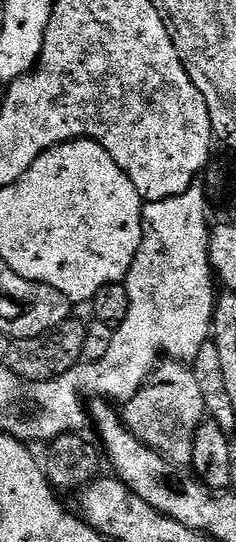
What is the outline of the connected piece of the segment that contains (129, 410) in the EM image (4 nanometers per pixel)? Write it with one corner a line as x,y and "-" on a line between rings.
171,358
163,359
139,392
124,404
124,423
130,433
163,454
189,449
207,416
198,375
193,367

